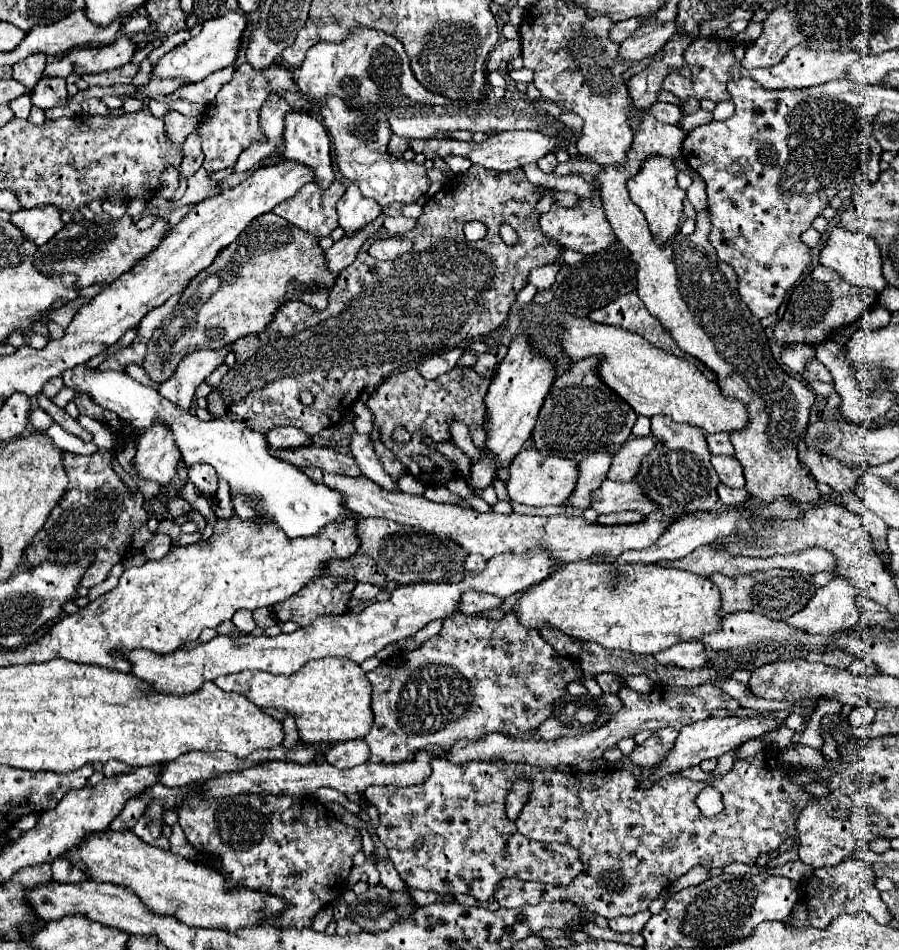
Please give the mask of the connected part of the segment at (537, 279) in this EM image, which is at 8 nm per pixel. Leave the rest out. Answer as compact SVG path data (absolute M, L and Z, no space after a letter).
M544 264L544 266L538 266L530 272L528 276L528 282L534 284L536 288L550 288L556 280L556 274L558 274L560 266L558 264Z

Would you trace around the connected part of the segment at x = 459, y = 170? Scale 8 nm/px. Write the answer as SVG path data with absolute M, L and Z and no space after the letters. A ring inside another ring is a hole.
M448 156L444 161L455 175L463 174L472 165L472 162L468 158L462 156Z

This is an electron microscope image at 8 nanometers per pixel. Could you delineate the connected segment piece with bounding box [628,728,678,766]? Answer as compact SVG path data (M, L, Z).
M672 728L656 730L646 742L636 746L636 750L628 758L638 766L654 766L670 752L676 738L678 738L678 732Z

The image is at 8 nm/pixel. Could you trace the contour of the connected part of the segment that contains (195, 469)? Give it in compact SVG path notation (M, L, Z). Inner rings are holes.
M196 464L188 470L188 478L194 482L194 486L198 490L202 490L204 494L216 494L218 490L218 478L216 478L216 472L212 470L212 466L208 464Z

